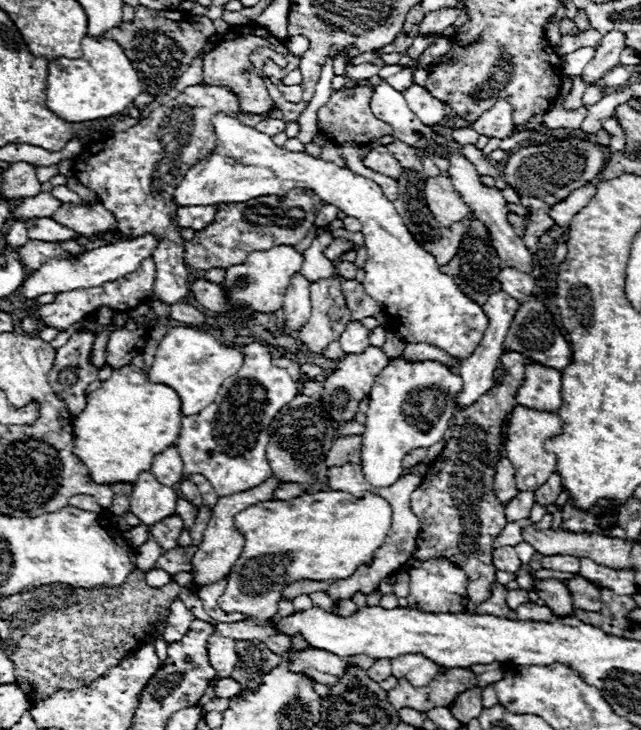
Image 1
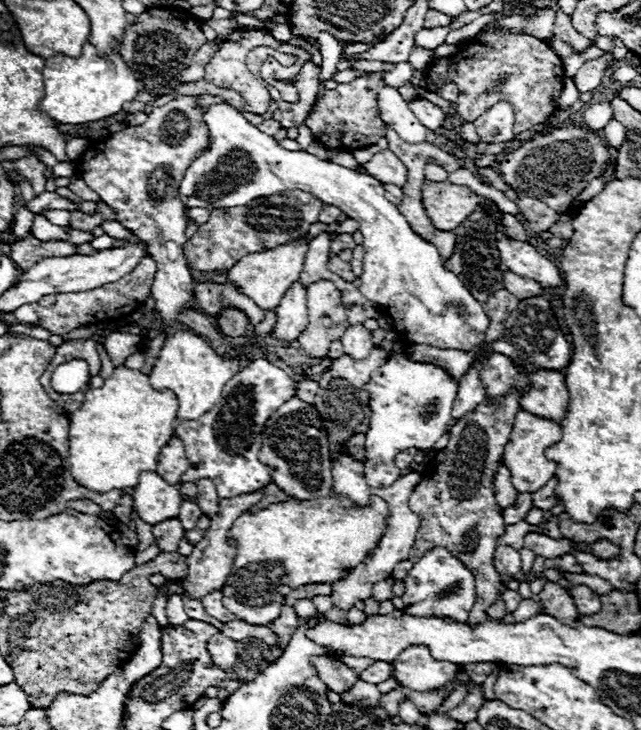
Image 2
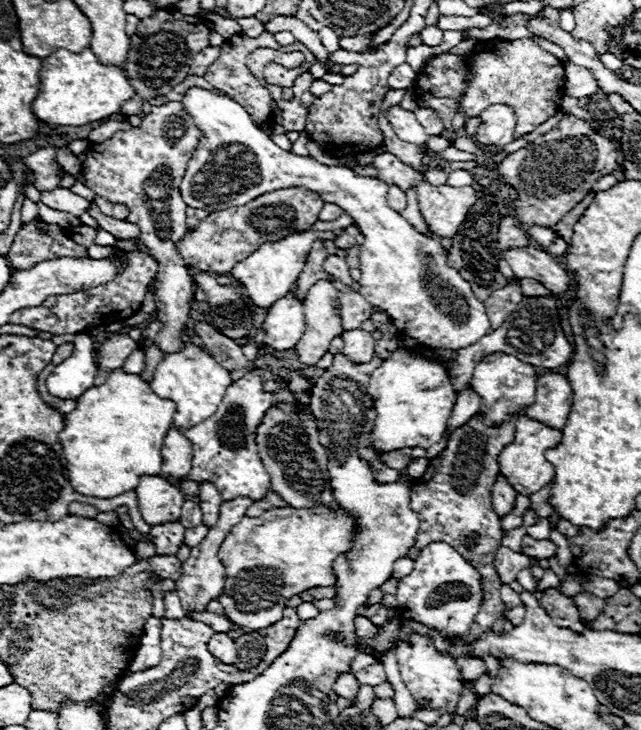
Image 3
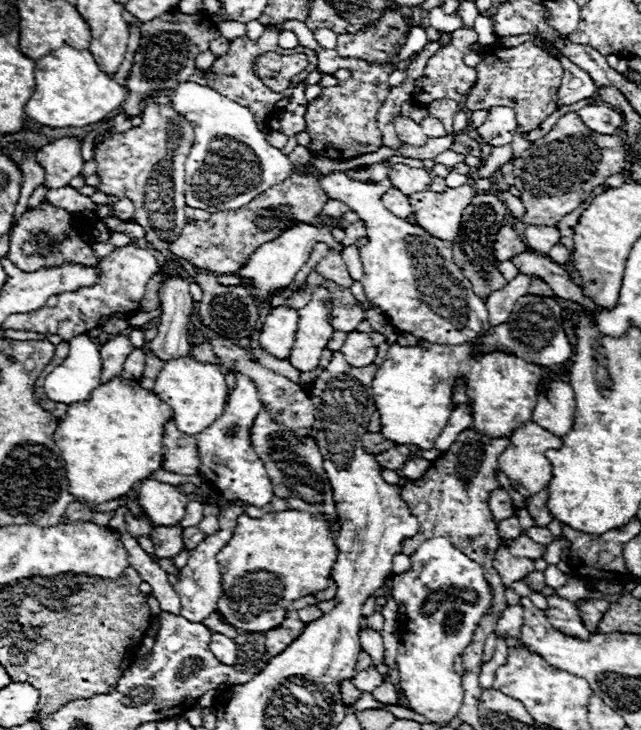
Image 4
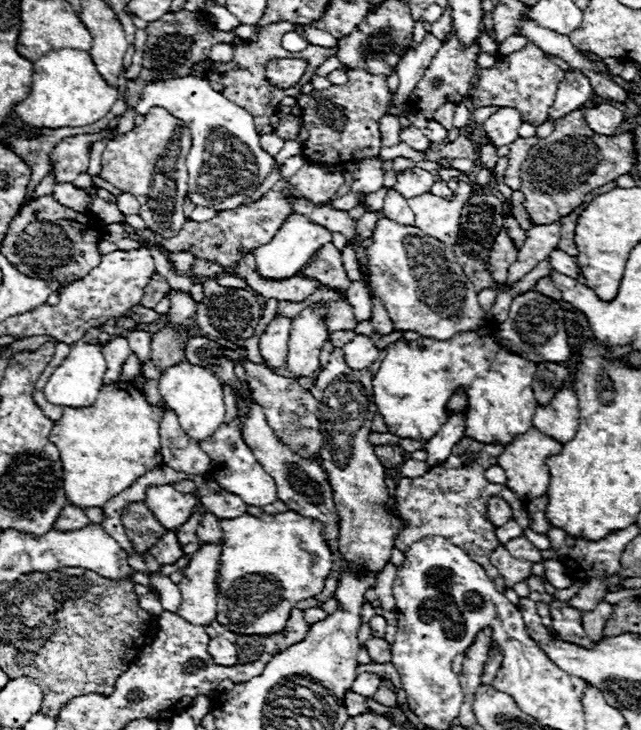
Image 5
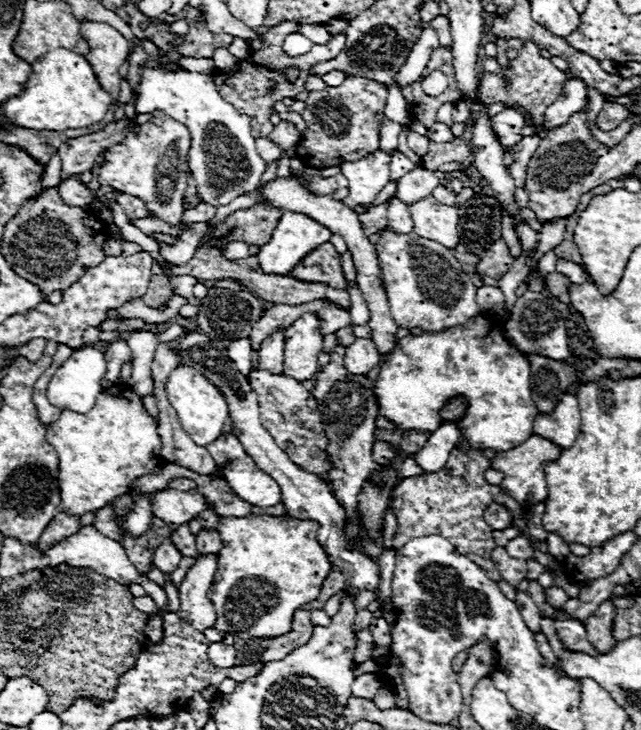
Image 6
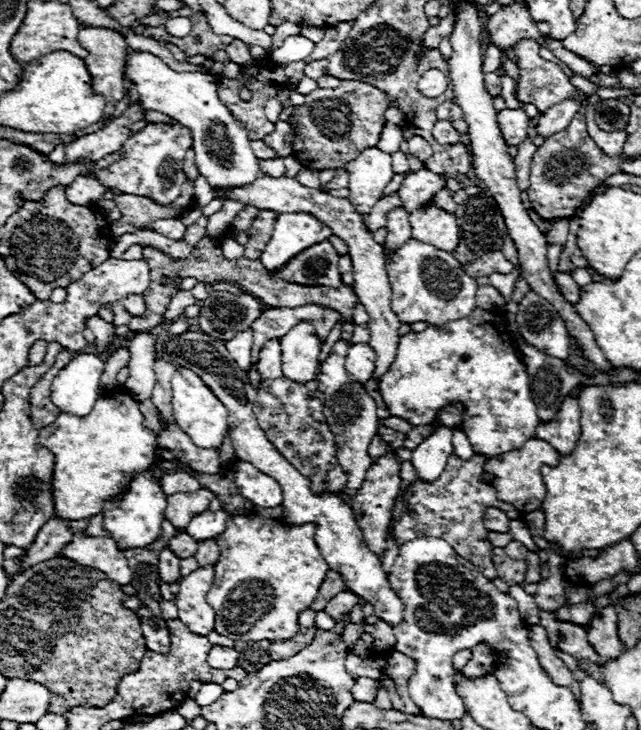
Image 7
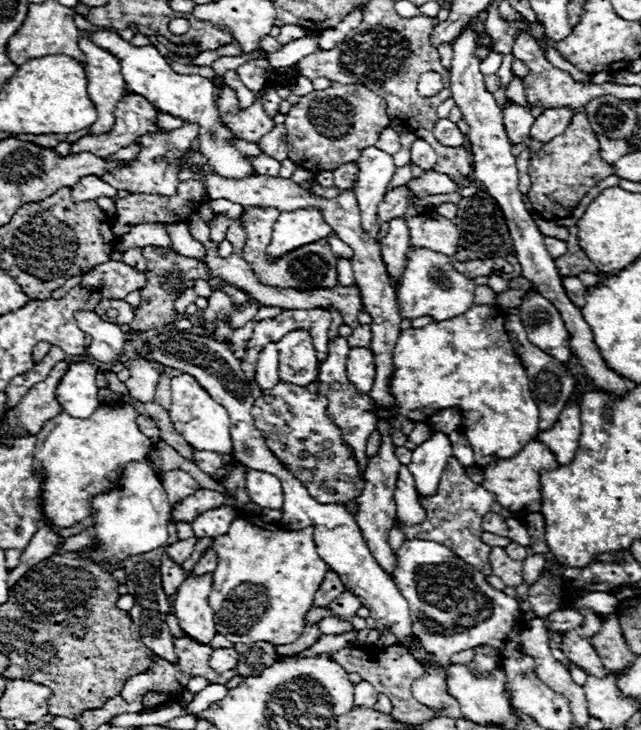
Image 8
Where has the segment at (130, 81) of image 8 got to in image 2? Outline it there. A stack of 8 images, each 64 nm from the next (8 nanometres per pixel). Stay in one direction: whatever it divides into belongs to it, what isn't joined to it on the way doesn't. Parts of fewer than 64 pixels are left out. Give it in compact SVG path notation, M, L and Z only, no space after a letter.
M228 102L212 104L204 112L204 124L210 132L210 144L200 156L188 166L184 180L178 188L180 200L188 208L230 208L230 206L244 206L250 200L256 200L260 196L272 196L284 190L304 190L314 196L318 196L324 204L338 206L348 218L354 218L360 224L360 232L364 236L362 248L364 248L364 262L362 262L362 276L358 290L374 304L384 308L384 314L392 318L396 332L414 342L414 344L430 344L436 348L454 348L454 350L468 350L480 344L488 330L488 316L482 308L482 304L468 292L466 284L450 270L444 268L444 262L440 260L438 248L430 242L426 242L422 236L412 232L406 218L398 212L398 208L386 200L384 184L370 174L360 174L356 170L318 160L316 156L308 152L292 152L278 146L278 142L260 132L256 126L252 126L240 110L236 110Z

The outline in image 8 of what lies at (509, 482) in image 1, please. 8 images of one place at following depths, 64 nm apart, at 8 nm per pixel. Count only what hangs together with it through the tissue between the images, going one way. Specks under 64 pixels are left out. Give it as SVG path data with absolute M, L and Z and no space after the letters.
M488 512L488 516L484 516L482 528L484 528L484 532L492 532L492 534L498 534L498 536L508 536L508 526L506 526L504 518L496 516L494 512Z

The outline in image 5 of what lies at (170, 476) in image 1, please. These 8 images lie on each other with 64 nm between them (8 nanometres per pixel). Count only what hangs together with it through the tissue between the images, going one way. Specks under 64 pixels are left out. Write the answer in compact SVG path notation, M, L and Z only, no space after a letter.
M164 406L166 412L160 420L160 438L162 438L162 458L164 464L186 472L186 474L206 474L210 470L208 454L180 428L174 410Z

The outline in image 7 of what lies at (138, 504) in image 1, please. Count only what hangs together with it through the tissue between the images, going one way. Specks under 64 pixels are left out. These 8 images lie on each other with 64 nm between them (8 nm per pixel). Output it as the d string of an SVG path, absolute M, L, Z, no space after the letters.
M200 488L200 492L190 492L190 494L176 494L176 496L168 496L168 512L164 516L168 516L168 520L176 526L176 528L184 528L188 526L188 522L208 510L210 502L214 500L214 492Z

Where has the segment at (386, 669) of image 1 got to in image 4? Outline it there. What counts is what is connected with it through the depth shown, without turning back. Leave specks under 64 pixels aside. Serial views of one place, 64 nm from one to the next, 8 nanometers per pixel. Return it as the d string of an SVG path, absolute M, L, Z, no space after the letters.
M374 666L362 670L362 672L358 672L358 674L354 676L354 684L356 684L356 688L358 688L360 692L372 692L372 690L378 688L382 682L384 682L384 676L382 676Z

